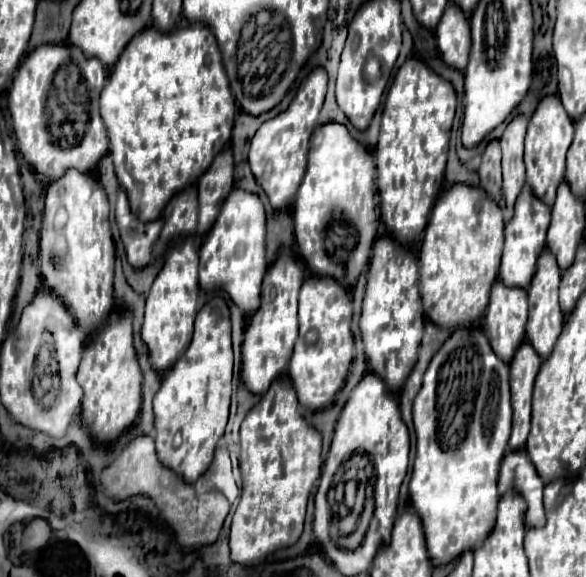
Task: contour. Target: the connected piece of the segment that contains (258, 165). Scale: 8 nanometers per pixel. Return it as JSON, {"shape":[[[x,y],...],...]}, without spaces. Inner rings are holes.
{"shape":[[[322,66],[314,68],[302,80],[290,106],[284,112],[280,112],[278,116],[266,120],[252,138],[248,162],[250,162],[254,176],[258,178],[260,186],[266,190],[274,210],[292,210],[296,190],[306,172],[308,140],[310,140],[312,130],[318,124],[318,114],[320,114],[320,108],[322,108],[324,96],[326,96],[326,84],[328,84],[328,76],[326,76],[324,68]]]}

